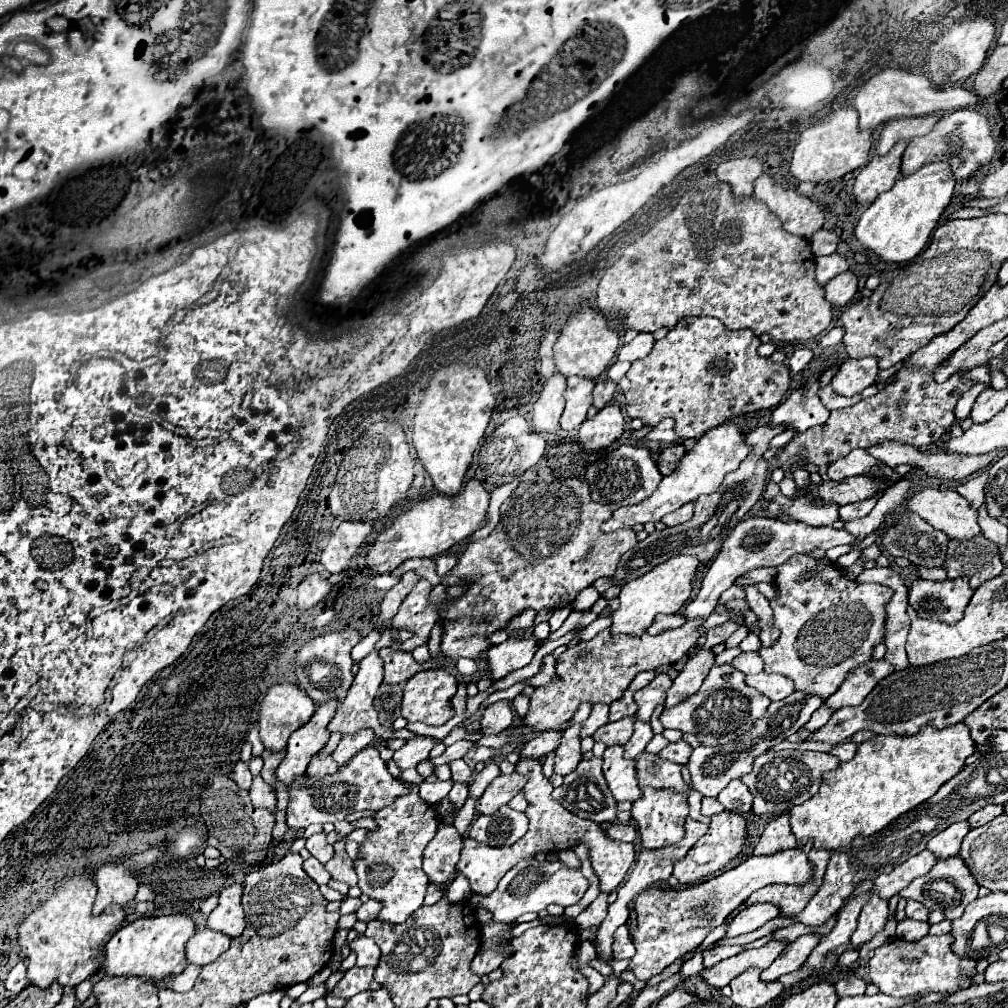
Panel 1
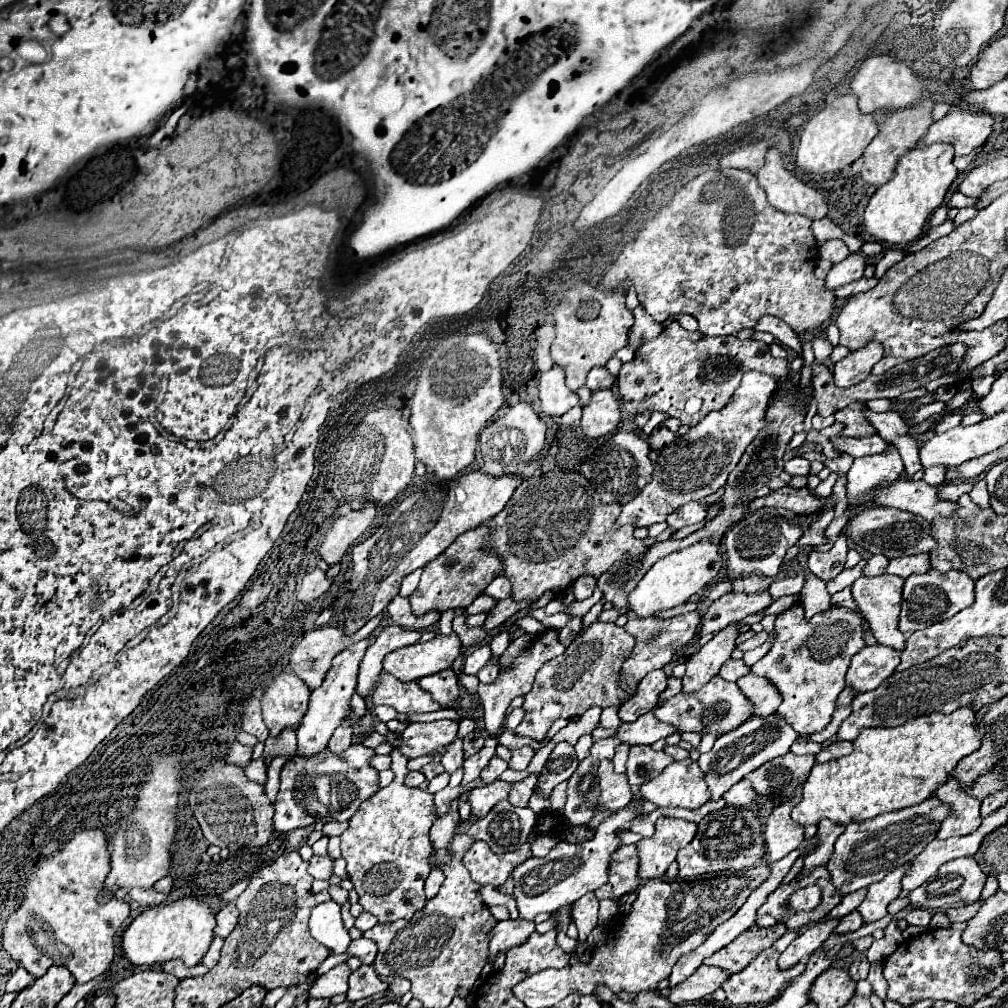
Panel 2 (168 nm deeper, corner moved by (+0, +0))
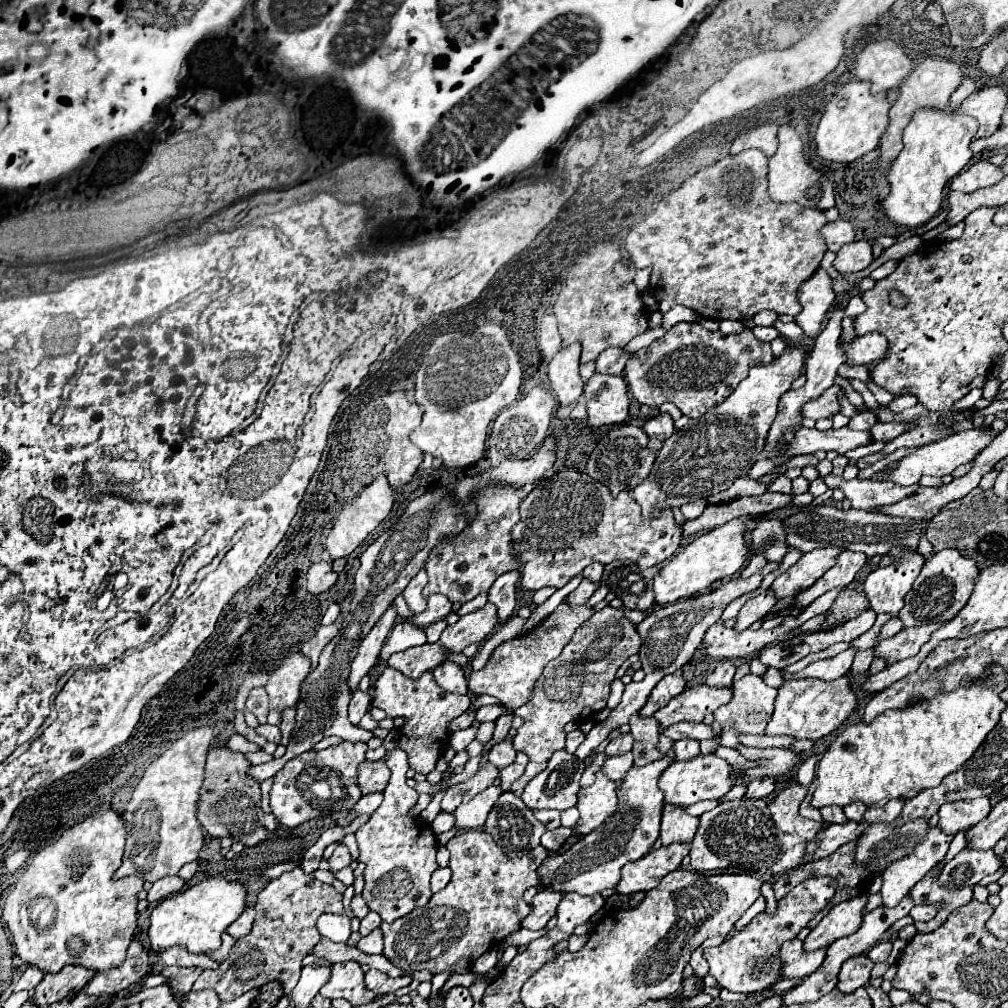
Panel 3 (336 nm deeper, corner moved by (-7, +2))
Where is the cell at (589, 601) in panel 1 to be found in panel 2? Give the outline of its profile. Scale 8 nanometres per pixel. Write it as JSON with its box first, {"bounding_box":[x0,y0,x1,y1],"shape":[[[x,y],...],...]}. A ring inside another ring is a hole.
{"bounding_box":[572,577,596,601],"shape":[[[580,577],[580,579],[572,585],[572,593],[574,593],[574,597],[576,597],[578,601],[582,601],[582,599],[588,599],[588,597],[592,595],[594,587],[596,587],[596,579],[594,579],[594,577]]]}

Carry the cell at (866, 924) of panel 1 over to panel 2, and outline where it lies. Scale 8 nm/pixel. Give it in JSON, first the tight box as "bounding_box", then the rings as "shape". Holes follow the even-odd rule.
{"bounding_box":[858,865,906,923],"shape":[[[906,865],[900,867],[900,869],[890,871],[882,881],[872,883],[868,887],[868,895],[866,895],[866,899],[858,907],[858,913],[862,915],[864,923],[874,923],[874,921],[878,921],[878,919],[888,915],[886,907],[900,893],[900,889],[902,889],[900,887],[900,879],[902,879],[904,871],[906,871]]]}

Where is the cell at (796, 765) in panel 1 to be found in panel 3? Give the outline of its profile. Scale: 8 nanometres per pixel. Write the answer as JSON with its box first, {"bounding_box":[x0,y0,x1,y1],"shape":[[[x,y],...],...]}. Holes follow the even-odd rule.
{"bounding_box":[735,745,799,779],"shape":[[[737,745],[735,749],[745,759],[753,759],[757,763],[755,767],[743,771],[751,779],[757,779],[757,777],[779,777],[783,773],[789,773],[791,767],[799,761],[799,753],[793,753],[789,749],[775,749],[775,747],[757,749],[757,747],[743,747],[743,745]]]}

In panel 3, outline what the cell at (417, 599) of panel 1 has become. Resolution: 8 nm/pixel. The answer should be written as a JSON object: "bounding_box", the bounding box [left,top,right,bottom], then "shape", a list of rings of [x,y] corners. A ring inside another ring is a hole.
{"bounding_box":[423,483,525,603],"shape":[[[491,483],[487,489],[475,493],[477,515],[471,517],[461,533],[451,539],[443,539],[429,551],[427,565],[423,567],[429,575],[423,597],[441,593],[447,595],[451,603],[467,603],[479,593],[489,591],[499,575],[517,569],[519,563],[511,551],[511,527],[519,521],[519,505],[523,497],[525,491],[521,487],[511,487],[507,483]]]}

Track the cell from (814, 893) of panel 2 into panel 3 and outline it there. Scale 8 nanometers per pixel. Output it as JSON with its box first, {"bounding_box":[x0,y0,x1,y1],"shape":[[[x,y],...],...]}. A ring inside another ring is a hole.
{"bounding_box":[703,877,837,993],"shape":[[[813,877],[797,887],[793,887],[783,899],[777,901],[775,915],[769,915],[767,911],[759,913],[751,923],[733,935],[729,941],[725,941],[719,947],[711,947],[703,951],[703,957],[709,963],[709,973],[717,979],[717,983],[723,989],[735,991],[735,993],[759,993],[769,989],[781,979],[781,967],[783,961],[779,957],[779,949],[785,941],[791,941],[799,935],[803,927],[829,903],[837,889],[837,881],[833,877]]]}

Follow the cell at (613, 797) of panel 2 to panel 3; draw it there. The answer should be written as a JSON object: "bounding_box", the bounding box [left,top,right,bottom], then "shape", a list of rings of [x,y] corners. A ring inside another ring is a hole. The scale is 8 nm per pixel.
{"bounding_box":[573,771,617,837],"shape":[[[601,771],[595,773],[595,783],[591,787],[585,787],[579,791],[577,809],[581,813],[581,819],[577,827],[573,829],[575,835],[583,837],[603,825],[607,817],[611,817],[617,809],[617,797],[615,797],[615,785],[609,777],[605,777]]]}

